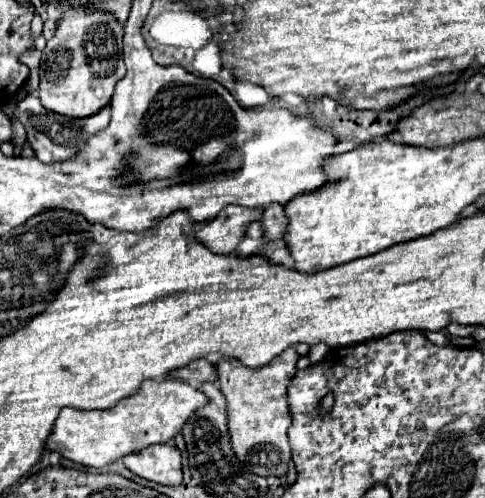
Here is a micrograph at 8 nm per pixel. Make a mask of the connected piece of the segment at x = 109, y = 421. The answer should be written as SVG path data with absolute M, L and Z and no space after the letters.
M177 378L151 380L151 384L143 384L137 396L129 396L117 402L113 408L105 410L63 408L47 440L47 448L61 452L65 458L81 466L101 470L127 454L139 452L141 448L171 442L181 432L189 416L193 416L199 408L207 404L209 398L205 398L205 394L199 388L191 386L185 380Z

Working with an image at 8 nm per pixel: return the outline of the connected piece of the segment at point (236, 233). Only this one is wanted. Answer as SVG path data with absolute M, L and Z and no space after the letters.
M225 206L217 218L199 226L195 236L209 250L217 254L231 254L245 238L247 226L255 220L261 220L261 216L263 216L263 208Z

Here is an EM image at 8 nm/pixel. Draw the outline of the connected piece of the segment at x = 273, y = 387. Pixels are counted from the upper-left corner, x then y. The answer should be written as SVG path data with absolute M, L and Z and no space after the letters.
M287 348L281 356L273 358L263 368L247 368L237 358L225 358L217 364L221 392L227 398L229 408L229 434L231 444L241 462L249 460L249 470L261 476L285 476L291 462L291 450L287 442L287 428L291 426L291 412L287 402L287 386L297 372L299 354L295 348Z

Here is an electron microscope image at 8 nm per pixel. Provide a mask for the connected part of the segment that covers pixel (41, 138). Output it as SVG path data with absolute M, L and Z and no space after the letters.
M29 94L27 98L23 98L21 102L15 104L13 108L13 116L25 126L27 130L27 140L31 142L31 148L35 150L37 158L45 164L49 162L61 162L61 160L71 160L77 154L77 148L81 144L85 144L89 140L89 136L97 134L99 130L105 130L109 120L111 120L111 104L103 106L97 114L87 116L87 118L69 118L69 116L61 116L61 114L53 114L49 110L45 110L39 102L37 96Z

